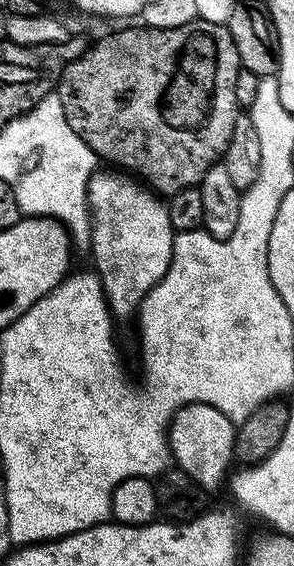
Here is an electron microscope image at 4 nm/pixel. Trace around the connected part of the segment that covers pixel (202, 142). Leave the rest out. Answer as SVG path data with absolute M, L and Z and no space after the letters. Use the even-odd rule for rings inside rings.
M200 18L194 19L188 25L176 25L176 29L137 26L126 27L123 31L114 31L111 35L96 40L91 47L89 44L83 50L82 55L76 57L76 61L72 61L62 70L56 94L60 97L60 105L64 105L64 117L68 117L68 125L72 125L72 129L94 150L94 154L99 160L107 159L110 162L107 164L141 177L159 196L169 197L175 195L177 191L198 187L204 173L208 173L208 169L216 166L219 160L225 156L228 141L232 141L232 129L236 129L236 121L240 114L240 108L236 101L236 77L243 66L236 53L236 45L232 41L229 26L213 24L212 21Z

